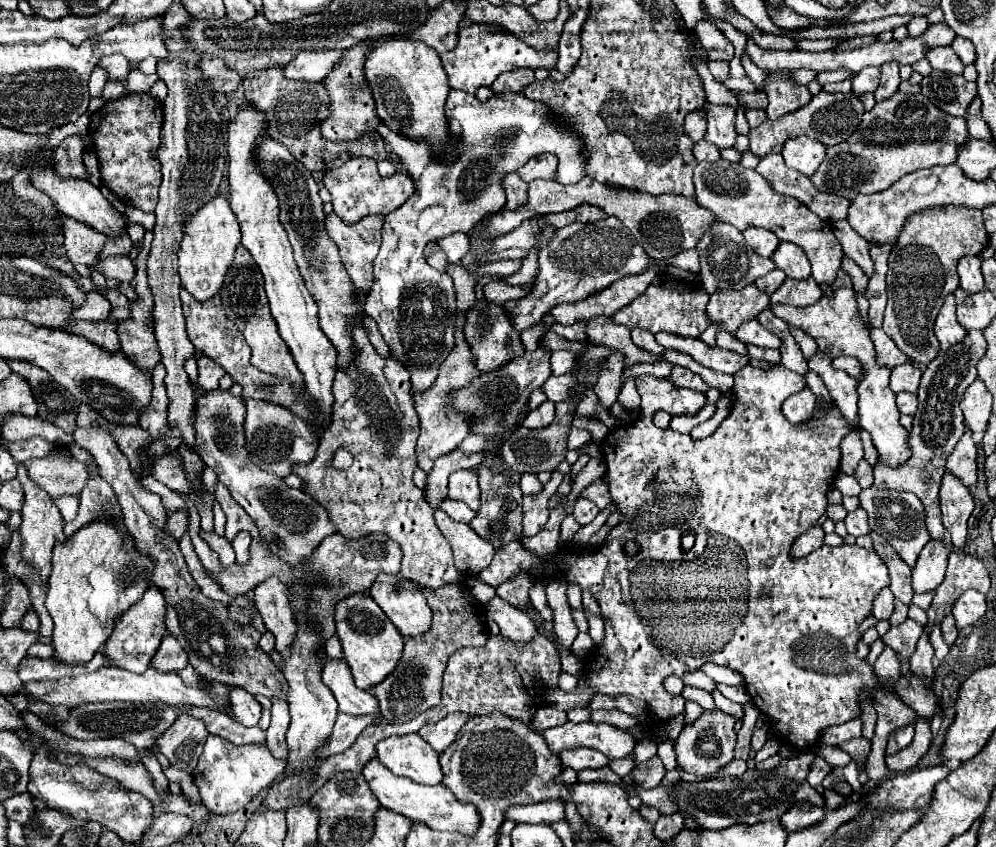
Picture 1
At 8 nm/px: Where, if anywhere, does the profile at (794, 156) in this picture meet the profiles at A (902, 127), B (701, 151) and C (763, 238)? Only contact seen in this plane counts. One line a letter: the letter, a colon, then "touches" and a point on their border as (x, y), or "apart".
A: touches (820, 163)
B: apart
C: apart

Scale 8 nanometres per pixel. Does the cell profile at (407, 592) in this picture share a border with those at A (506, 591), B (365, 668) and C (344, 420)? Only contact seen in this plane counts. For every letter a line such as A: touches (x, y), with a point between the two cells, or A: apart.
A: apart
B: touches (387, 616)
C: touches (411, 580)

